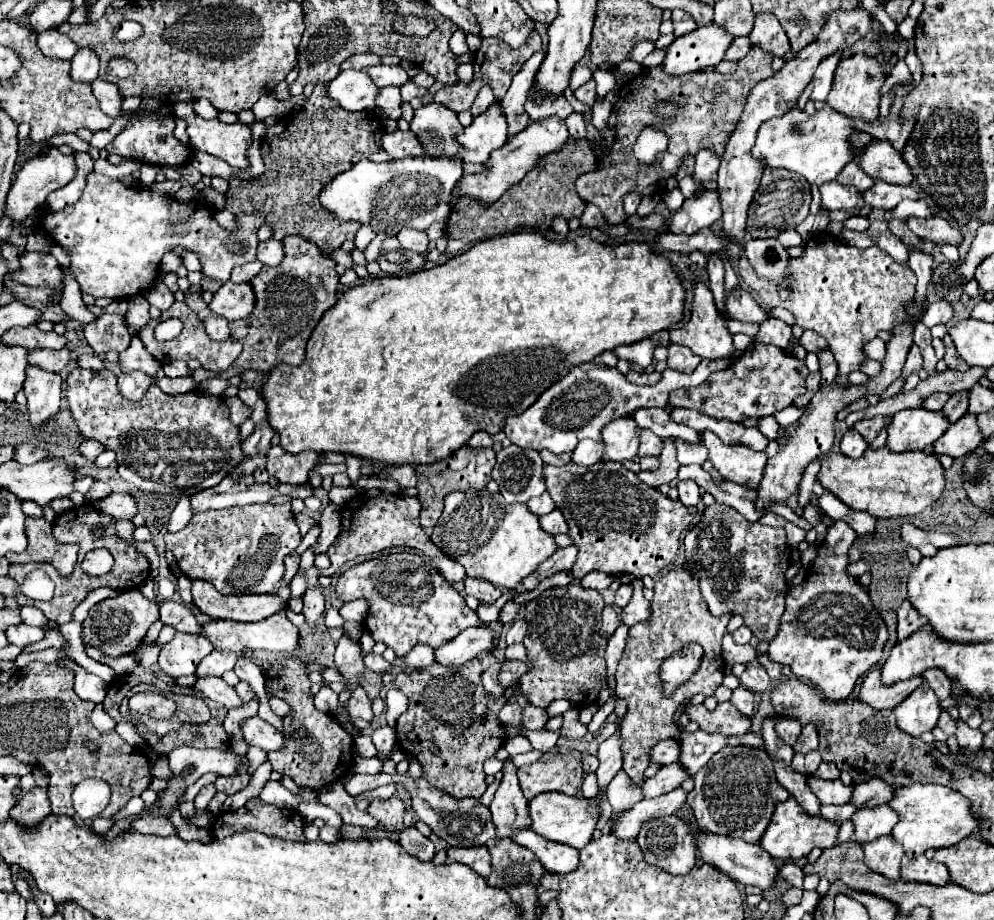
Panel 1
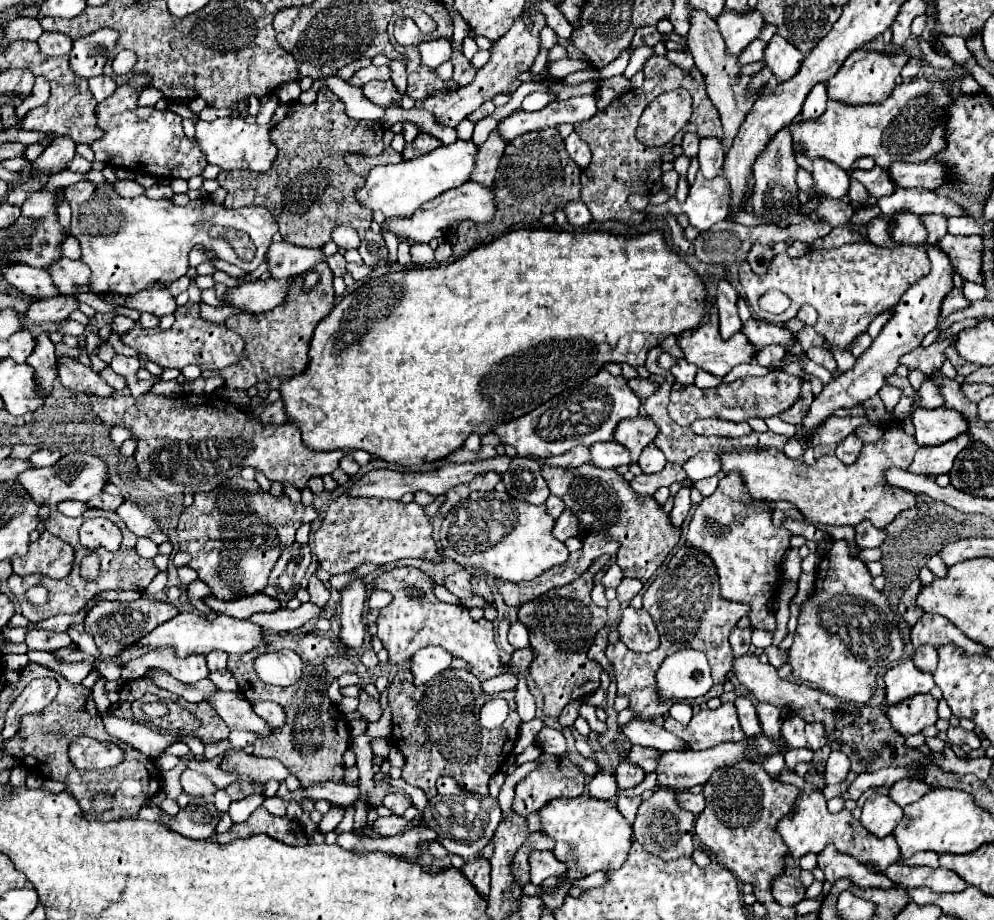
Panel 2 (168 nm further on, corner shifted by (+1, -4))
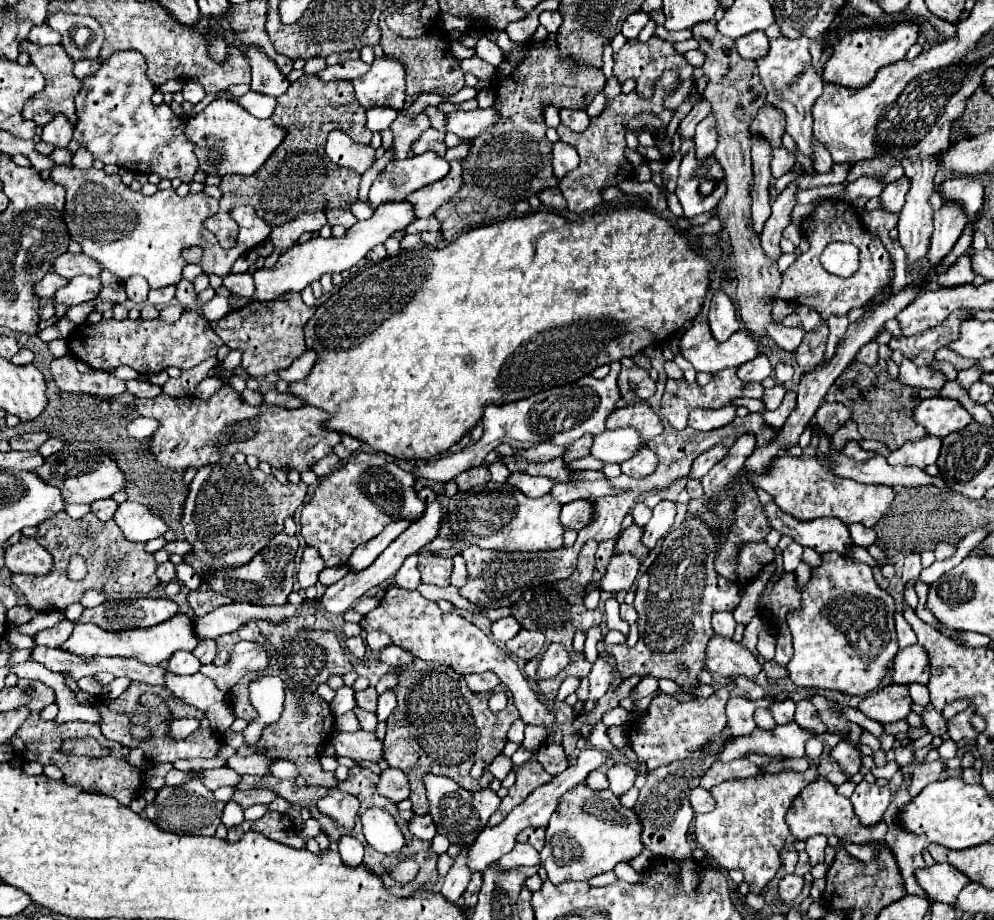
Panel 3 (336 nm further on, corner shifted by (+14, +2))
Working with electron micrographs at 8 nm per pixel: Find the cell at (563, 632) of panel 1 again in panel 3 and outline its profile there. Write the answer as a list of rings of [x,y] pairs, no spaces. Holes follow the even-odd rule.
[[[584,544],[584,548],[580,550],[578,566],[576,566],[576,570],[574,570],[574,574],[572,574],[570,578],[558,580],[558,582],[552,582],[552,584],[542,584],[542,586],[536,586],[536,588],[532,588],[532,590],[526,590],[526,594],[522,594],[522,598],[520,598],[514,606],[510,606],[512,616],[520,622],[522,628],[526,628],[526,630],[538,630],[538,632],[542,632],[542,634],[546,636],[544,650],[546,650],[552,642],[560,642],[560,644],[564,644],[566,652],[570,654],[570,664],[568,664],[556,678],[552,678],[552,680],[542,680],[542,678],[538,676],[536,670],[538,670],[540,656],[536,656],[536,658],[532,658],[532,660],[526,662],[524,672],[526,672],[528,678],[532,678],[532,680],[538,684],[538,688],[540,688],[542,696],[546,698],[546,702],[552,702],[552,700],[554,700],[554,696],[556,696],[556,692],[558,692],[562,680],[566,680],[566,678],[570,678],[570,676],[586,678],[586,676],[590,674],[590,668],[592,668],[592,666],[586,662],[584,654],[574,652],[574,648],[572,648],[572,638],[574,638],[574,632],[576,632],[576,630],[588,632],[590,628],[600,626],[600,622],[602,622],[602,612],[600,612],[600,610],[588,610],[588,608],[582,604],[582,600],[584,600],[584,586],[592,580],[592,572],[594,572],[594,554],[596,554],[596,548],[598,548],[598,544]]]

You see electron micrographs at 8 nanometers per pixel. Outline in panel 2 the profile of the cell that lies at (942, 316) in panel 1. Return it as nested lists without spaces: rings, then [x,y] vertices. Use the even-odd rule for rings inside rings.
[[[963,286],[961,288],[953,288],[947,298],[943,300],[943,306],[941,306],[941,320],[957,310],[963,310],[969,306],[969,300],[963,296]]]

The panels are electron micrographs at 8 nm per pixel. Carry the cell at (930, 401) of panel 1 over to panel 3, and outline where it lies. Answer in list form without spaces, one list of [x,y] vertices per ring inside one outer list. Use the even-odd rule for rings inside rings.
[[[874,340],[874,342],[870,342],[870,346],[864,346],[864,348],[860,350],[860,354],[858,354],[856,360],[858,360],[858,362],[864,362],[864,364],[870,366],[870,368],[878,366],[878,342]]]

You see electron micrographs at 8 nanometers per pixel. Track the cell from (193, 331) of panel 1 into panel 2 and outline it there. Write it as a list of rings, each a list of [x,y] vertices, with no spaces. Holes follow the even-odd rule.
[[[187,302],[185,306],[179,306],[175,312],[175,324],[169,330],[161,328],[143,328],[141,324],[135,324],[129,332],[121,334],[121,342],[125,346],[135,348],[139,354],[145,354],[151,362],[159,364],[161,368],[185,368],[185,366],[171,366],[171,364],[195,364],[201,370],[223,370],[231,364],[235,364],[241,358],[243,352],[243,340],[225,328],[225,324],[215,324],[199,316],[201,308],[197,302]]]

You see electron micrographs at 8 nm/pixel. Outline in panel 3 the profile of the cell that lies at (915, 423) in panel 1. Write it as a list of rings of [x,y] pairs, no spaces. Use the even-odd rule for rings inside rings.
[[[928,398],[922,400],[914,408],[914,422],[924,426],[932,436],[948,436],[950,432],[958,432],[972,422],[972,416],[962,408],[958,400],[950,398]]]

